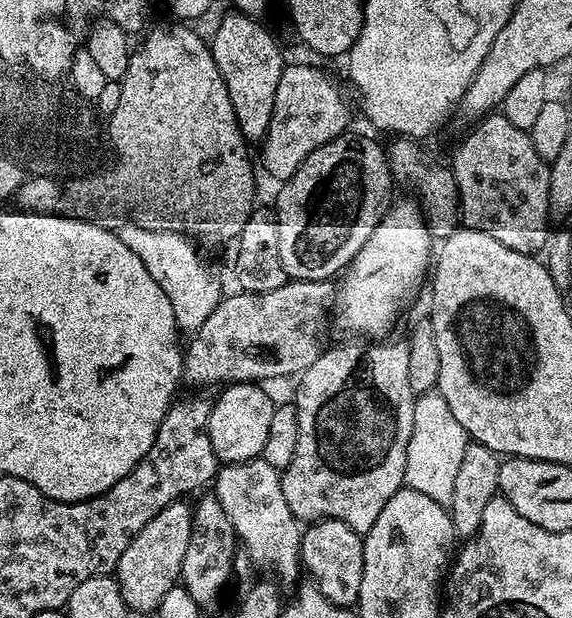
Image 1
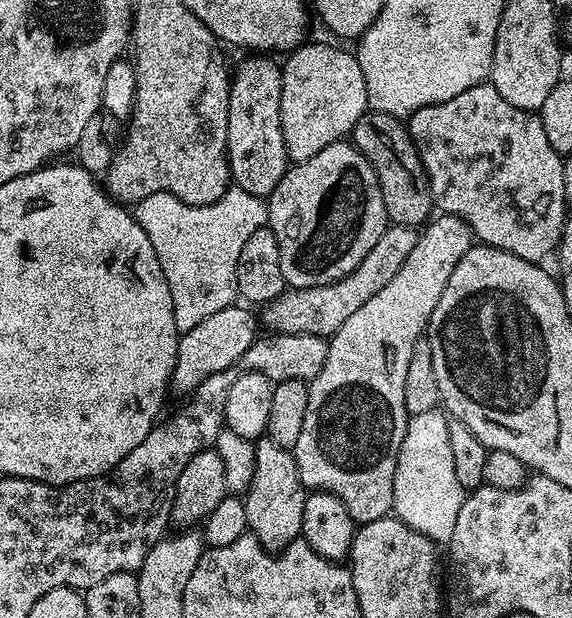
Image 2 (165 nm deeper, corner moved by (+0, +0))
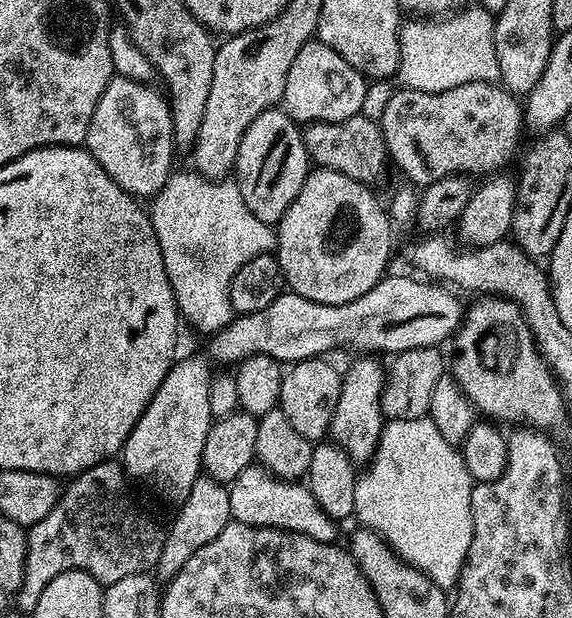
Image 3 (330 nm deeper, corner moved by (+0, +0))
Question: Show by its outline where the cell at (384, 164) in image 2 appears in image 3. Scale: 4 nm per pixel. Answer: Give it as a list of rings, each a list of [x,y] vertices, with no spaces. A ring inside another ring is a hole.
[[[357,114],[345,120],[339,120],[338,122],[305,124],[302,128],[302,135],[304,137],[304,145],[308,151],[308,159],[315,167],[338,170],[338,174],[346,174],[346,178],[354,178],[358,182],[369,186],[375,185],[375,180],[382,179],[384,171],[390,168],[388,147],[384,141],[384,135],[382,134],[379,123],[366,118],[363,114]]]

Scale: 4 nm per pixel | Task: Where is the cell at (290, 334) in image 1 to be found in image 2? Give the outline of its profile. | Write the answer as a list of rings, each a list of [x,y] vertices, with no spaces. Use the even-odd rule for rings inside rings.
[[[392,224],[384,231],[382,238],[378,238],[378,242],[374,242],[374,250],[370,250],[370,254],[366,254],[366,258],[362,258],[362,262],[358,262],[355,270],[350,274],[346,274],[341,280],[336,280],[333,284],[318,286],[317,288],[285,290],[281,296],[263,305],[263,327],[265,324],[268,327],[265,329],[271,330],[273,333],[318,334],[319,336],[330,338],[340,329],[342,322],[346,322],[346,318],[350,318],[350,314],[356,313],[365,302],[370,302],[370,298],[374,298],[374,294],[378,294],[378,290],[382,290],[382,286],[386,286],[386,282],[390,282],[390,278],[394,278],[394,274],[398,274],[398,270],[402,270],[406,257],[410,255],[410,250],[414,250],[414,242],[417,235],[416,228],[407,228],[404,224]]]

